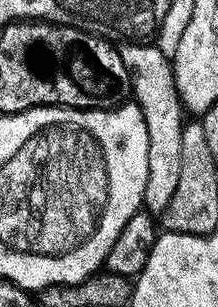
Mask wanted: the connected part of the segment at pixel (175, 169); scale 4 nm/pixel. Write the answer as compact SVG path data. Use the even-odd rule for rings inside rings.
M123 42L118 45L118 50L121 62L125 62L131 75L133 100L145 118L145 132L149 134L149 178L145 178L143 208L152 214L162 214L181 178L181 134L185 109L175 85L175 69L172 61L154 43Z

